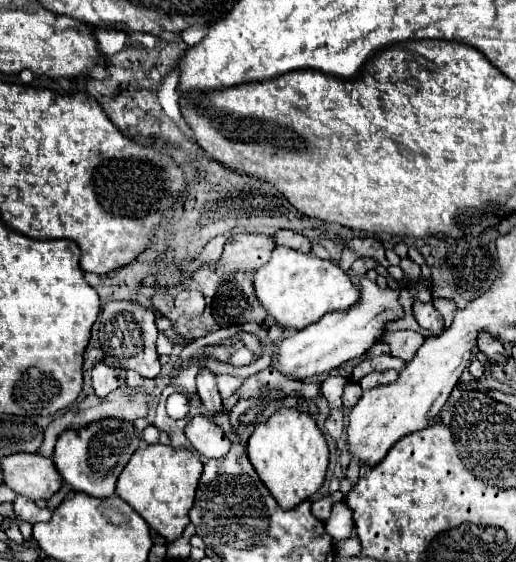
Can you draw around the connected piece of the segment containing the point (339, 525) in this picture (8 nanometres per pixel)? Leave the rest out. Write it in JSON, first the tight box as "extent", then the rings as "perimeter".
{"extent":[325,501,353,541],"perimeter":[[[337,501],[333,505],[333,513],[331,513],[331,519],[325,523],[325,529],[335,541],[345,539],[345,537],[351,535],[351,531],[353,531],[353,513],[351,513],[351,507],[345,501]]]}

